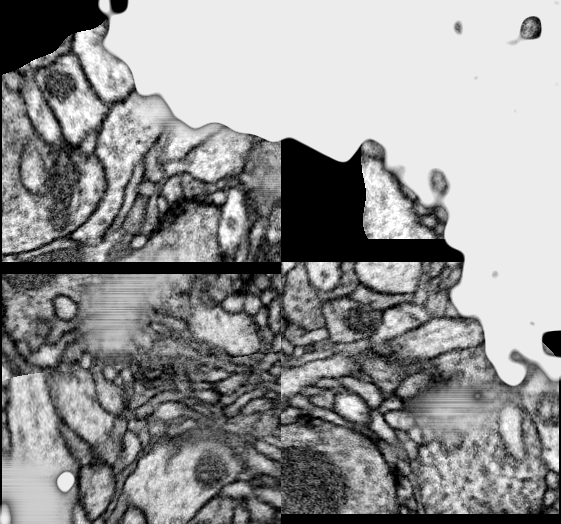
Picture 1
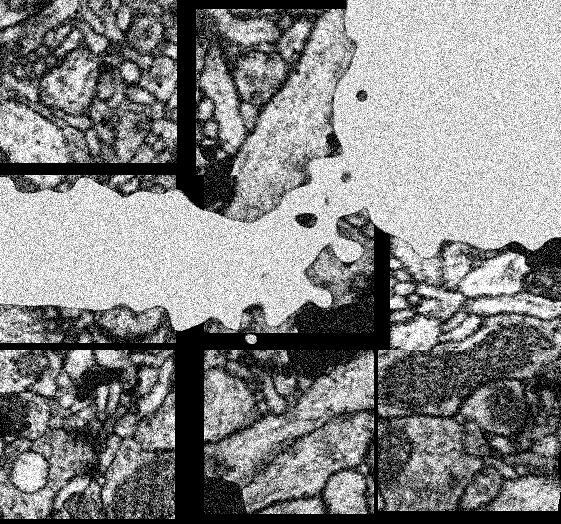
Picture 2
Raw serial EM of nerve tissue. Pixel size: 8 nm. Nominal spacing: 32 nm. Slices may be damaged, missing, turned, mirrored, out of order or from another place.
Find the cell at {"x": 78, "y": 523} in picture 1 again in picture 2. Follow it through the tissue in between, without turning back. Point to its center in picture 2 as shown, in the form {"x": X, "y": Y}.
{"x": 291, "y": 46}

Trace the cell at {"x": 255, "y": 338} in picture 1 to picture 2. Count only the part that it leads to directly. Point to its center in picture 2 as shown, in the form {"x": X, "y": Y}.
{"x": 36, "y": 150}

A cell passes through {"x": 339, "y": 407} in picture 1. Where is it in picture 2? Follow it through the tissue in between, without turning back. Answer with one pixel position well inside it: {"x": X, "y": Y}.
{"x": 79, "y": 358}

